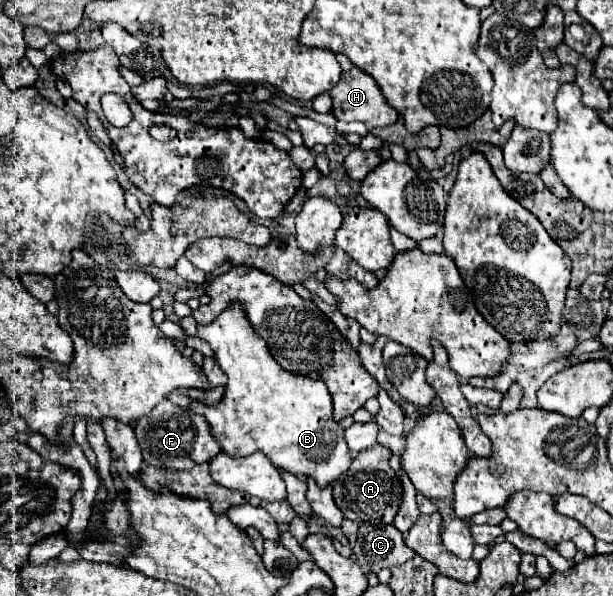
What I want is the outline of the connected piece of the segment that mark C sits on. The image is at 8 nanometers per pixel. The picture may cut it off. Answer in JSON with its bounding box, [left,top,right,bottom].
[354,523,416,573]

